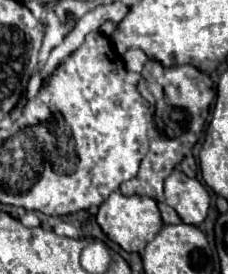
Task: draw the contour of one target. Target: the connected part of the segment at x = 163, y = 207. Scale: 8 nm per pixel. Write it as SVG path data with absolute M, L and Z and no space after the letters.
M158 203L158 207L160 207L160 213L162 213L162 221L164 221L166 225L176 225L176 223L182 221L182 219L178 217L178 213L176 213L170 205L166 205L166 203Z

